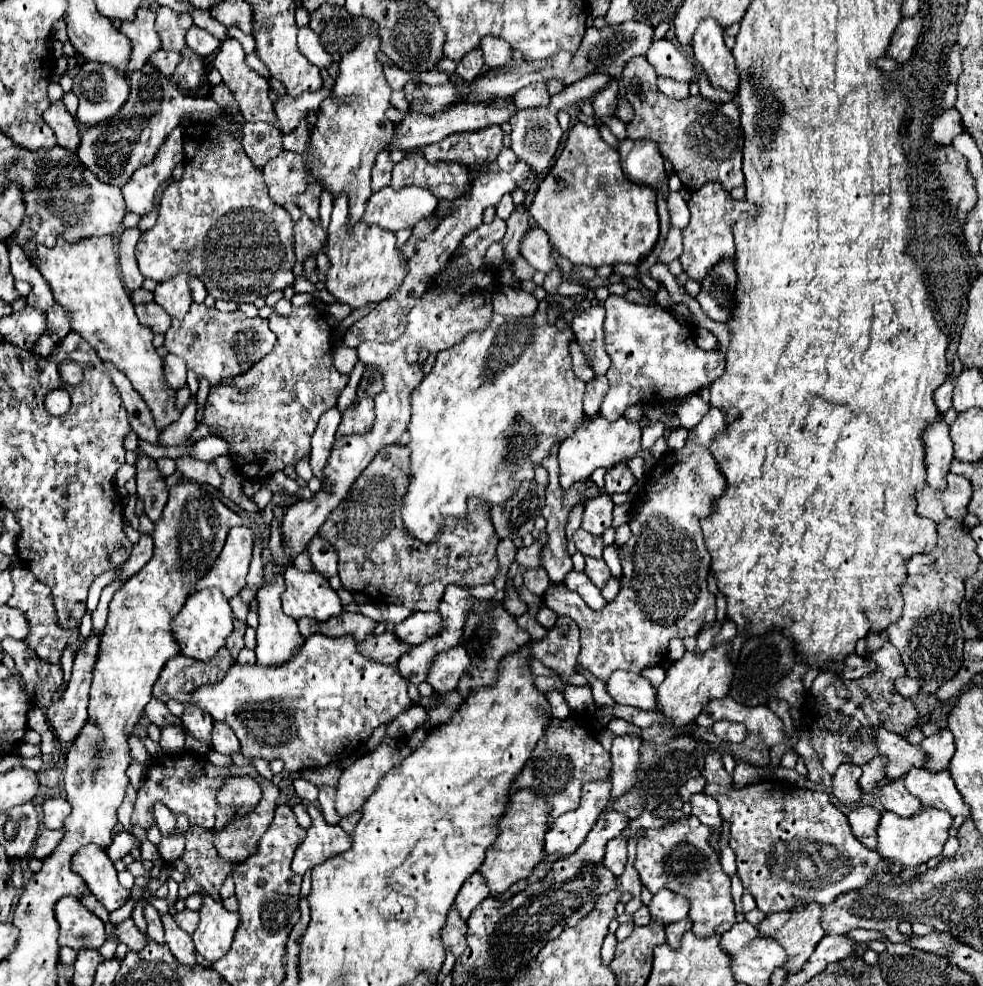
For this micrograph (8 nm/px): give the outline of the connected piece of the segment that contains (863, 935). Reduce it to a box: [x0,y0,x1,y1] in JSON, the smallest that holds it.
[847,929,885,943]

